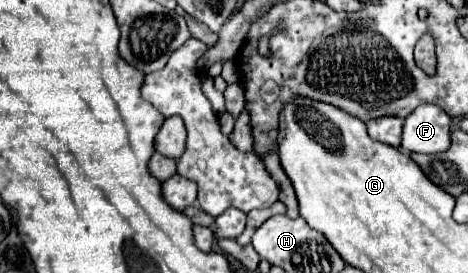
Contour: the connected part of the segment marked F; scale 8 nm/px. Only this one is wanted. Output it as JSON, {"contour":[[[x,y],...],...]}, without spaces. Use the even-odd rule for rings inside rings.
{"contour":[[[433,103],[419,105],[403,127],[401,149],[411,153],[441,153],[451,145],[451,117]]]}

